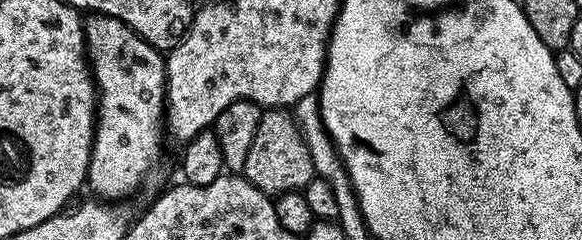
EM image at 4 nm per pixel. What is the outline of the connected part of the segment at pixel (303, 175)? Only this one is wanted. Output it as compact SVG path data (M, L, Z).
M271 108L262 111L259 130L255 130L255 142L251 142L251 151L243 169L246 180L263 190L265 195L276 198L284 192L299 192L315 179L313 172L313 152L292 116L285 108Z

